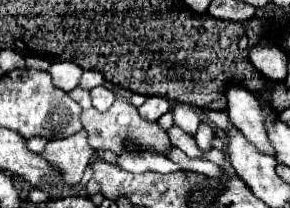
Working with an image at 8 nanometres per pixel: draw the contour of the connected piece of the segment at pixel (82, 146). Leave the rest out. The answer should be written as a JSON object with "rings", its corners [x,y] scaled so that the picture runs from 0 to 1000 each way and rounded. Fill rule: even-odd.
{"rings":[[[272,625],[252,654],[169,673],[141,731],[197,817],[224,837],[231,885],[272,885],[300,788],[328,750],[328,721],[307,712],[300,635]]]}

